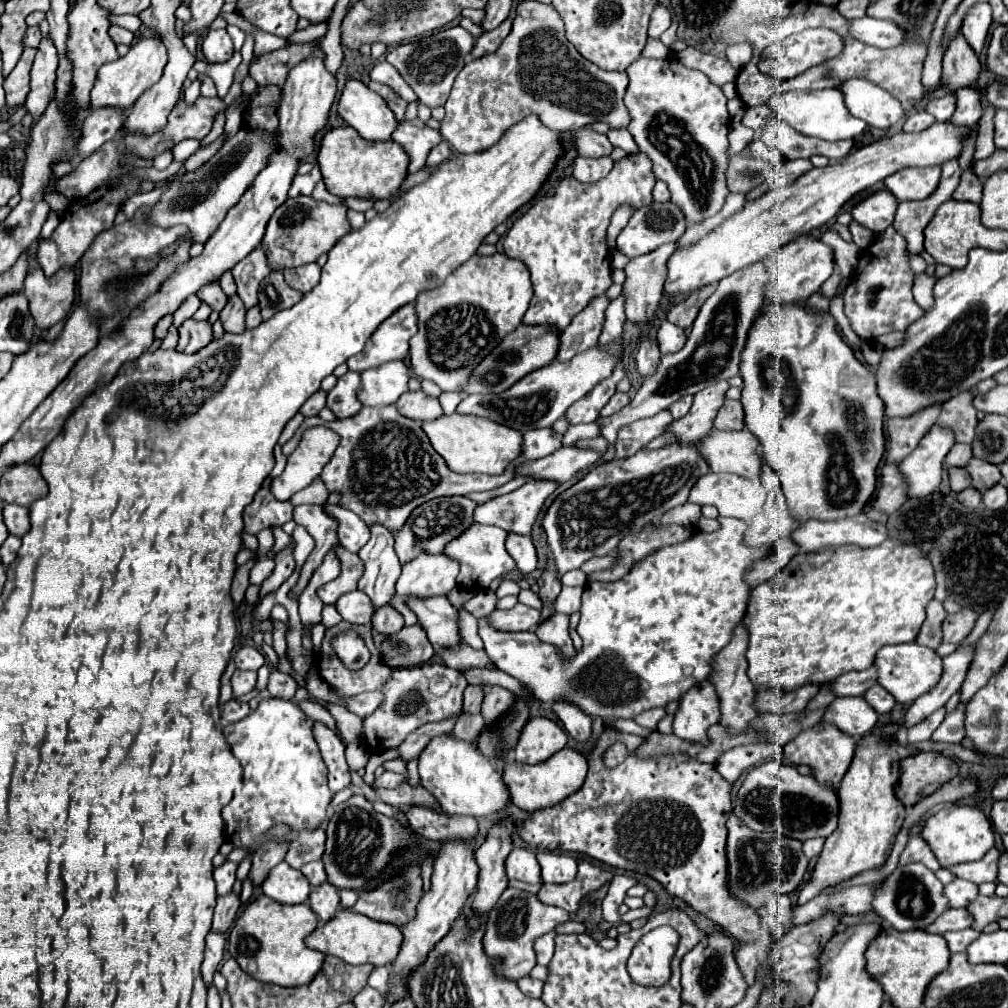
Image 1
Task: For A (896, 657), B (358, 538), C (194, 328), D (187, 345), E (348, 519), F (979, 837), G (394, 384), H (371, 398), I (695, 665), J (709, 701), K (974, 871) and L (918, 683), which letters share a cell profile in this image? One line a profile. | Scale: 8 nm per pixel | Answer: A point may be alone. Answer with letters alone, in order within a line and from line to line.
A L
B E
C D
F
G H
I
J
K

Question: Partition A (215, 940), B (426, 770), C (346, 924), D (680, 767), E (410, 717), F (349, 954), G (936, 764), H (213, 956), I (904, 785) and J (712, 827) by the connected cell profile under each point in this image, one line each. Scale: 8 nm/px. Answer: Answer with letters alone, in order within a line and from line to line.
A H
B
C F
D J
E
G I

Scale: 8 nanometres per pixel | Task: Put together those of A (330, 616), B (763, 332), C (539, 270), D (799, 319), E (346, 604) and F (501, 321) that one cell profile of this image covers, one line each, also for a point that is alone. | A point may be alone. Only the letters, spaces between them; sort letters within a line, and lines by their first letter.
A
B D
C
E
F

